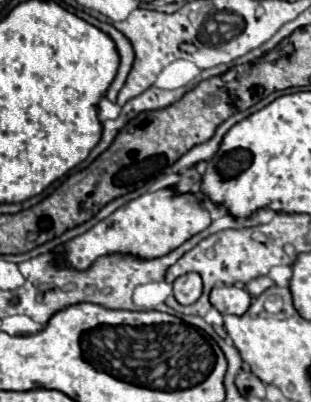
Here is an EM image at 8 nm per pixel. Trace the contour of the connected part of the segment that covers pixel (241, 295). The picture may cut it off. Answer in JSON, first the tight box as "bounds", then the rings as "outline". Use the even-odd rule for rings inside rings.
{"bounds":[210,286,252,316],"outline":[[[222,286],[222,288],[214,288],[212,290],[210,302],[212,302],[212,306],[216,310],[220,310],[220,314],[236,314],[236,316],[242,316],[250,308],[252,298],[250,298],[250,294],[244,288]]]}

